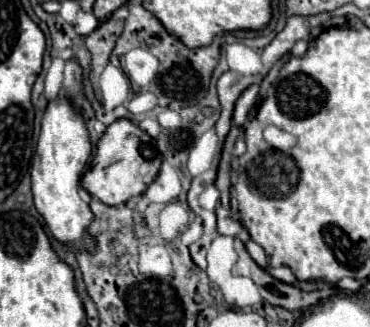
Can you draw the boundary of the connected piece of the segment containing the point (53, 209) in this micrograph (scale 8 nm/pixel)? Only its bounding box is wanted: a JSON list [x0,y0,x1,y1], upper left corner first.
[33,98,97,254]

